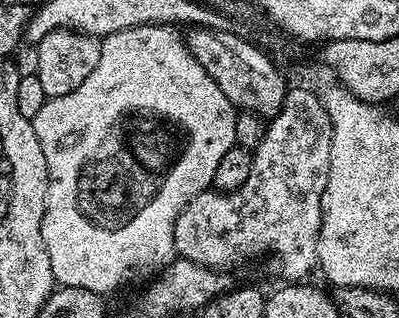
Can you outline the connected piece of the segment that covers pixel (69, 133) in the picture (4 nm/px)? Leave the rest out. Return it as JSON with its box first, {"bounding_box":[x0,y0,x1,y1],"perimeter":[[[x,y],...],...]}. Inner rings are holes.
{"bounding_box":[32,25,236,295],"perimeter":[[[137,25],[124,31],[116,31],[112,35],[101,38],[100,60],[96,68],[76,91],[68,95],[49,98],[44,107],[32,120],[36,139],[40,139],[40,148],[44,151],[44,160],[48,163],[48,203],[44,207],[44,247],[48,247],[48,259],[52,262],[52,275],[61,287],[84,287],[93,293],[109,295],[118,289],[130,277],[133,269],[141,265],[158,265],[162,267],[175,256],[174,232],[176,219],[180,219],[180,211],[188,207],[196,195],[207,192],[213,186],[216,166],[228,151],[235,148],[234,119],[236,106],[220,91],[220,87],[207,75],[204,67],[191,55],[190,46],[173,25]],[[149,113],[167,113],[190,129],[190,145],[186,145],[186,157],[178,161],[178,169],[170,173],[162,192],[156,195],[154,204],[126,229],[117,233],[95,231],[82,219],[78,182],[85,167],[84,158],[90,157],[100,143],[104,143],[106,129],[120,115],[148,115]]]}

